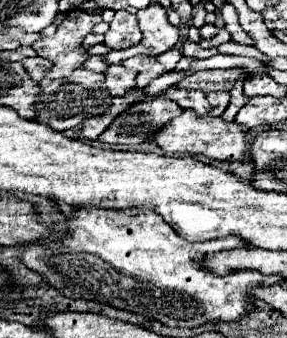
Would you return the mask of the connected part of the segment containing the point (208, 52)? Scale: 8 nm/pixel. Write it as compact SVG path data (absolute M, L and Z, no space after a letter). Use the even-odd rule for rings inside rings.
M184 39L184 43L182 43L182 53L188 55L188 57L212 57L212 55L218 53L218 49L216 49L216 47L204 49L194 43L194 41L190 41L190 39Z

